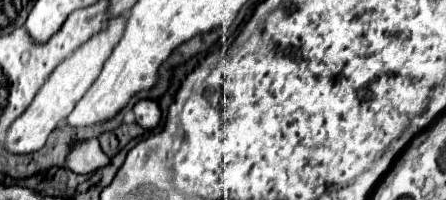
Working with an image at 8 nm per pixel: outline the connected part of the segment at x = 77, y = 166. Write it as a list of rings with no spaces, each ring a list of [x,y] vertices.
[[[96,137],[72,141],[66,157],[66,167],[74,173],[92,173],[98,167],[104,167],[106,163],[110,163],[110,157],[102,151]]]

